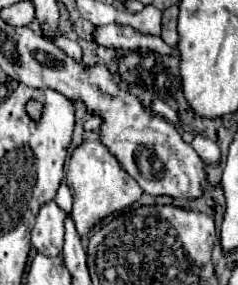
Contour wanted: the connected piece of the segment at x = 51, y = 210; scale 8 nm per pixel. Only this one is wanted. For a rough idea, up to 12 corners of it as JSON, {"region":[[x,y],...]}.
{"region":[[55,200],[45,202],[31,244],[47,256],[63,248],[65,218]]}

